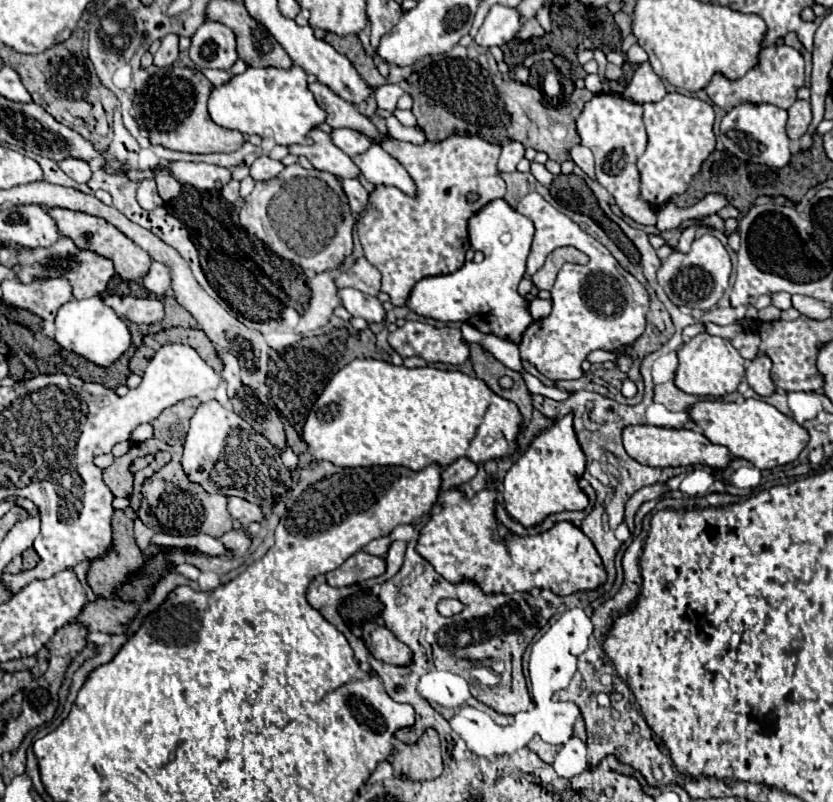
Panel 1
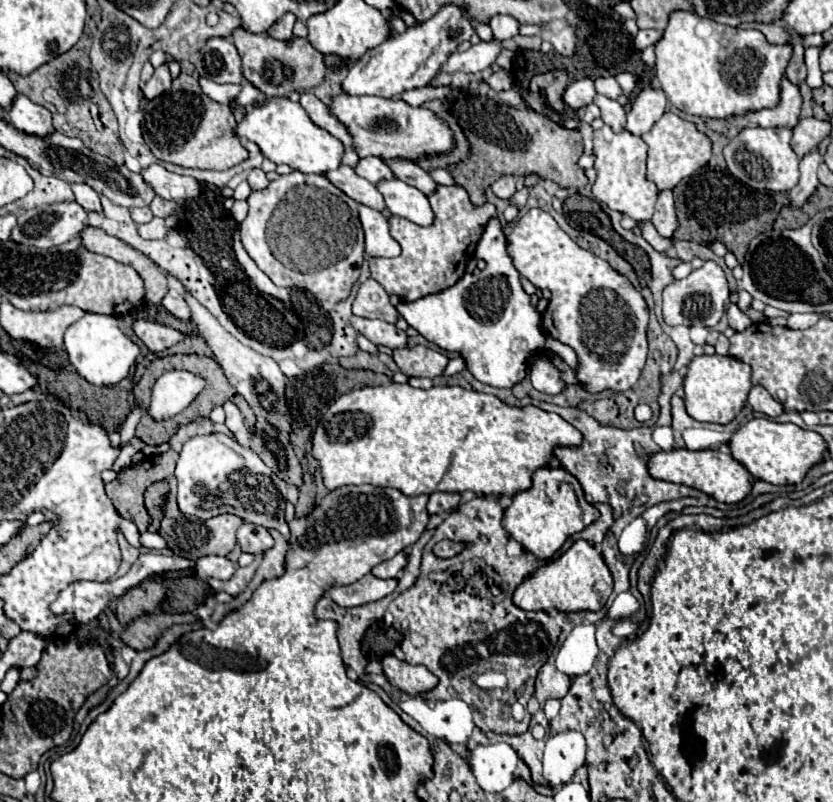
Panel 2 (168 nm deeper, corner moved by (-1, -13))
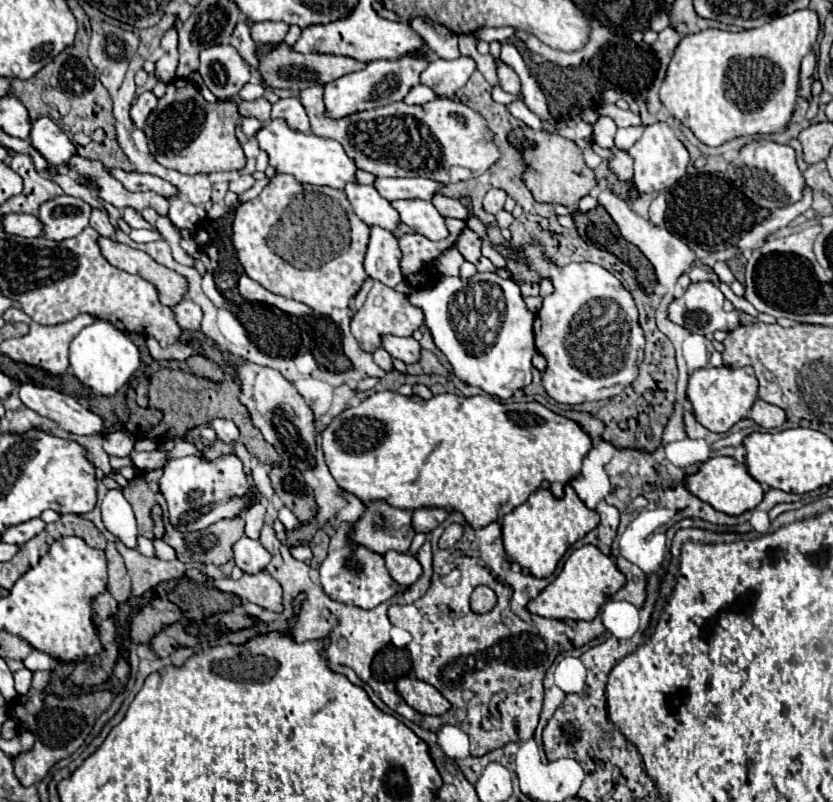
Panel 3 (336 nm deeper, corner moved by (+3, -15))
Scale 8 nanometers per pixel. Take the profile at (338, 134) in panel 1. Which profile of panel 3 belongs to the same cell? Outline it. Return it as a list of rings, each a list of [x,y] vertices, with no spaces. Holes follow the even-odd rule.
[[[376,177],[374,179],[374,189],[388,201],[392,199],[426,199],[430,201],[436,191],[440,191],[440,183],[424,177],[414,177],[414,179],[386,179],[386,177]]]

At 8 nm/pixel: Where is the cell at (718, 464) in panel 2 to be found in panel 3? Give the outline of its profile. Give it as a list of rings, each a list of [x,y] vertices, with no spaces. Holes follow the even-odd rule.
[[[710,457],[694,475],[686,475],[682,483],[692,495],[710,503],[716,511],[722,511],[726,515],[740,515],[748,509],[754,509],[764,497],[764,489],[760,487],[760,483],[752,479],[746,471],[746,465],[736,461],[734,457]]]

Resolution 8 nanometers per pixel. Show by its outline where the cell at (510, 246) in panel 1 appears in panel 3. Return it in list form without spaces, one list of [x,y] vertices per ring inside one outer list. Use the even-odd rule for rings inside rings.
[[[476,273],[472,279],[462,281],[456,279],[452,283],[436,281],[430,289],[416,291],[408,297],[408,301],[422,309],[424,325],[430,329],[430,335],[436,347],[444,353],[448,363],[452,365],[454,373],[468,385],[476,385],[490,395],[508,399],[514,391],[530,385],[532,381],[532,357],[536,353],[534,345],[534,313],[528,311],[520,287],[512,279],[504,279],[498,273]]]

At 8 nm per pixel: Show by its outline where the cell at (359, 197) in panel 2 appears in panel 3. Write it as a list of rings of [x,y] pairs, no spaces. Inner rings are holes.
[[[350,181],[346,183],[344,191],[346,191],[350,205],[354,207],[354,213],[366,225],[380,225],[388,231],[394,231],[398,227],[400,217],[396,215],[396,209],[384,197],[380,197],[372,185]]]

